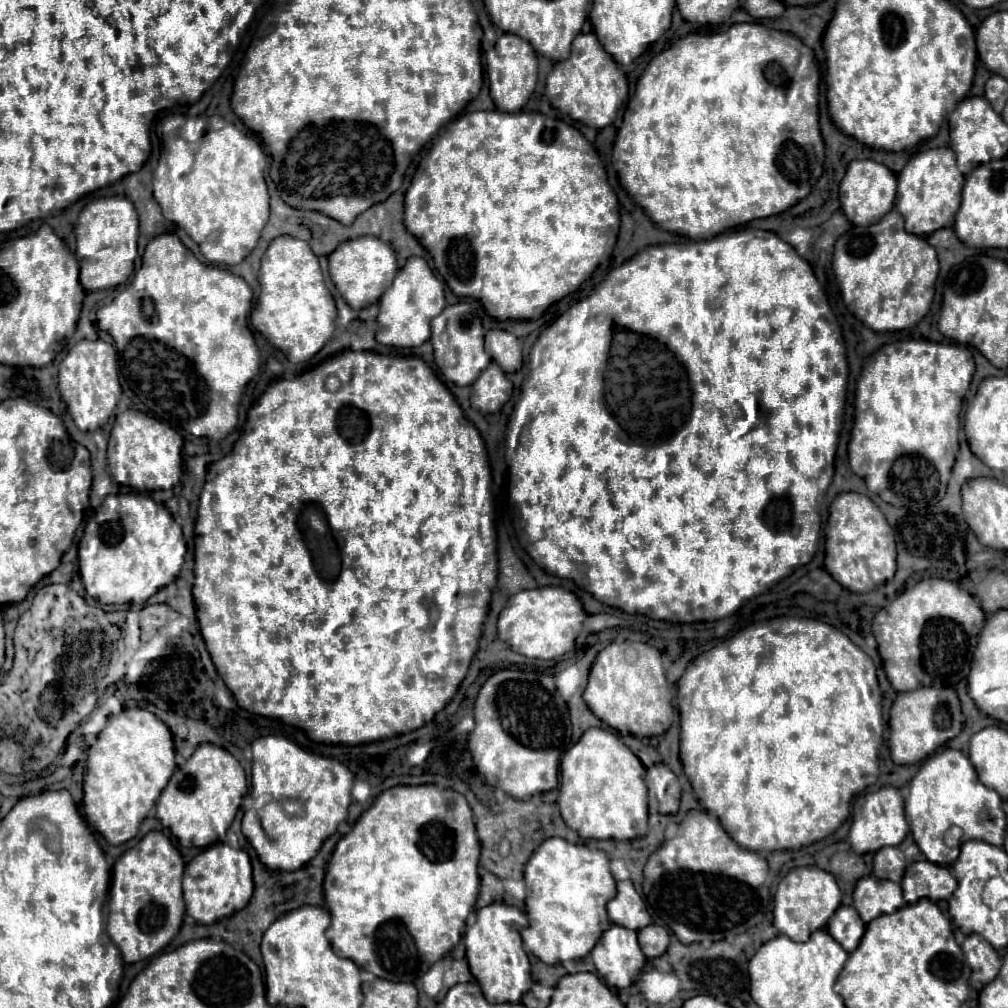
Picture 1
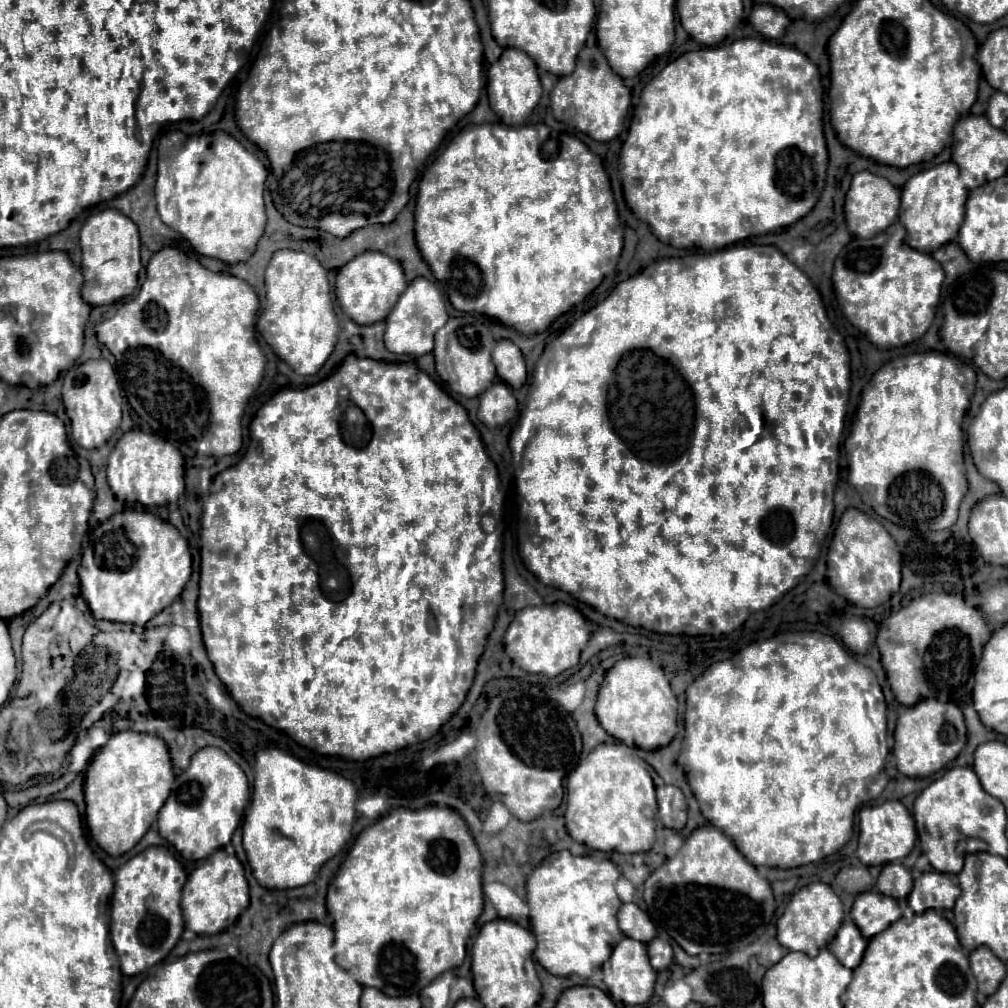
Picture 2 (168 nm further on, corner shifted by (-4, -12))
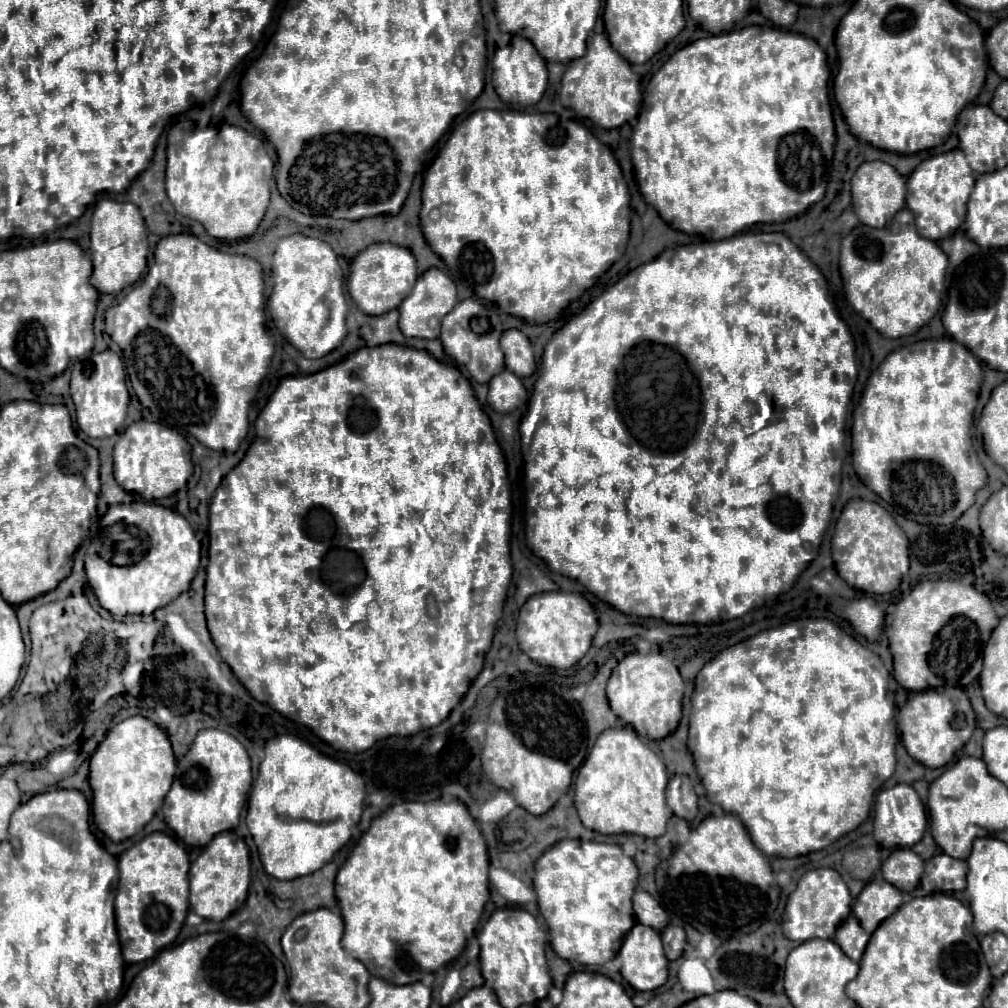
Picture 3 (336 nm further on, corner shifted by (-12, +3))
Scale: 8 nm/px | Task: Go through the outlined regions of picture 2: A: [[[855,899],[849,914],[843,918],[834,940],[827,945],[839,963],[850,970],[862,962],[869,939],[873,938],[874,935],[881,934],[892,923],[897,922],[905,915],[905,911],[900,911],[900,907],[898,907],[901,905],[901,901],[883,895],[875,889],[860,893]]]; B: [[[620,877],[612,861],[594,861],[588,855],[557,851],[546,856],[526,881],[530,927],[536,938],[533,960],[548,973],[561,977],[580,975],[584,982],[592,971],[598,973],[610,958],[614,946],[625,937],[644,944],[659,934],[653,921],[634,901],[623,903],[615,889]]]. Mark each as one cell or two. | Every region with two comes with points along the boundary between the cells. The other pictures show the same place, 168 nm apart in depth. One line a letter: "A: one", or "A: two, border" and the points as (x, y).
A: two, border (848, 914), (861, 934), (868, 940)
B: two, border (623, 903), (617, 909), (616, 921), (619, 930), (624, 935)

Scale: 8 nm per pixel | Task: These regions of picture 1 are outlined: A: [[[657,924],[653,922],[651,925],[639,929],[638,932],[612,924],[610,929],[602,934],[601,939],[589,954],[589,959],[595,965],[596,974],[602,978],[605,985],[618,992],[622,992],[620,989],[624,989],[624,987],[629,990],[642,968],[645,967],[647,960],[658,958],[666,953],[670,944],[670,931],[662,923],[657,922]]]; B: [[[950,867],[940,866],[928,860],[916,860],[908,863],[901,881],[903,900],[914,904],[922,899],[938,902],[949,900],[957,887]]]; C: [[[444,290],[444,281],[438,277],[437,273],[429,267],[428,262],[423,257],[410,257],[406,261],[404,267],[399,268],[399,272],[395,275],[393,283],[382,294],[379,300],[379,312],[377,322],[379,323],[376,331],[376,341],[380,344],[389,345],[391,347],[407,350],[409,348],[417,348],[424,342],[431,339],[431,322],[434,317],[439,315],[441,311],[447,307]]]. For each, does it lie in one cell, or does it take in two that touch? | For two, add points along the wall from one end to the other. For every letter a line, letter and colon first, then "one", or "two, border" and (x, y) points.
A: two, border (637, 932), (639, 949), (647, 959)
B: one
C: one

